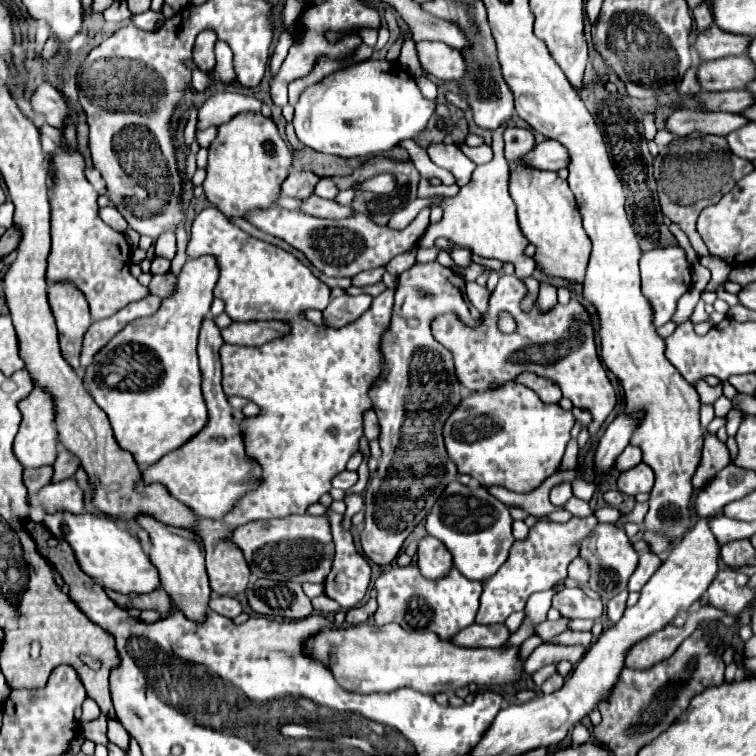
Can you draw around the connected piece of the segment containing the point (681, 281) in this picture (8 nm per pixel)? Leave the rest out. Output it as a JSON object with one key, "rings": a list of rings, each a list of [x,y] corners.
{"rings":[[[678,246],[656,248],[642,254],[640,272],[642,272],[642,292],[652,304],[652,314],[654,314],[652,322],[654,326],[664,326],[666,322],[670,322],[680,296],[690,288],[690,264]]]}

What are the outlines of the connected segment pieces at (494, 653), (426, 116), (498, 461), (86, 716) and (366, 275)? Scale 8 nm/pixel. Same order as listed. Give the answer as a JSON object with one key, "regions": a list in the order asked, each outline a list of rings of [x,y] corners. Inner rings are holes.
{"regions":[[[[356,624],[340,628],[322,628],[302,642],[302,652],[324,664],[336,682],[348,692],[372,694],[412,688],[422,694],[452,692],[476,682],[480,686],[516,682],[524,672],[518,660],[518,648],[460,648],[448,640],[440,640],[434,632],[406,632],[398,624]]],[[[366,60],[328,76],[328,86],[306,88],[295,104],[296,136],[316,152],[356,158],[376,156],[394,148],[400,140],[424,130],[436,110],[436,102],[422,96],[414,76],[398,62]]],[[[508,380],[508,382],[500,384],[500,388],[496,388],[496,392],[492,392],[492,390],[484,390],[484,392],[480,392],[480,394],[474,394],[474,392],[472,392],[470,396],[462,398],[460,406],[456,406],[454,412],[452,412],[452,416],[448,416],[448,420],[444,422],[444,434],[442,434],[442,436],[444,436],[444,446],[446,446],[446,450],[448,450],[448,456],[450,456],[450,460],[456,464],[456,468],[458,468],[460,474],[468,474],[468,476],[476,478],[476,480],[480,482],[480,486],[484,486],[486,490],[488,490],[490,486],[502,486],[502,488],[512,490],[512,492],[530,492],[530,490],[538,488],[548,476],[552,476],[552,474],[560,468],[560,460],[562,460],[562,456],[564,456],[566,442],[570,440],[570,430],[572,430],[574,422],[576,422],[576,420],[574,420],[572,412],[562,410],[558,404],[544,404],[544,402],[536,396],[536,392],[532,392],[530,388],[524,388],[522,384],[516,384],[514,380]]],[[[87,697],[82,705],[81,722],[88,722],[100,715],[101,711],[94,700]]],[[[384,267],[362,271],[354,276],[352,281],[354,281],[354,285],[356,286],[367,286],[374,284],[382,280],[382,276],[385,271],[386,269]]]]}

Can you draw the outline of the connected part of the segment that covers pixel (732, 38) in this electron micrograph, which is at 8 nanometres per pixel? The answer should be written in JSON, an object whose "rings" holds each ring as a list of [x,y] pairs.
{"rings":[[[710,26],[702,32],[698,32],[698,36],[694,40],[694,50],[696,50],[700,62],[724,58],[724,56],[732,56],[732,54],[740,56],[740,54],[746,54],[750,40],[752,38],[748,38],[748,36],[728,34],[728,32],[722,32],[718,26]]]}

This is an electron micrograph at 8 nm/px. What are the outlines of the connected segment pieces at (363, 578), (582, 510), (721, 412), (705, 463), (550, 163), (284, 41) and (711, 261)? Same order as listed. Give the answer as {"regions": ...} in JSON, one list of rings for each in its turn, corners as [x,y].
{"regions":[[[[328,508],[326,516],[330,520],[336,554],[332,572],[324,582],[324,592],[344,610],[348,610],[354,608],[366,594],[366,588],[370,584],[370,564],[356,552],[350,532],[340,528],[342,514],[336,514]]],[[[572,496],[572,498],[570,498],[562,508],[568,510],[572,516],[590,516],[590,514],[592,514],[588,502],[584,502],[584,500],[576,498],[576,496]]],[[[722,395],[713,404],[716,417],[726,417],[728,412],[732,409],[732,401]]],[[[704,430],[704,448],[702,448],[702,460],[700,468],[696,470],[692,484],[694,490],[700,490],[708,480],[712,480],[722,468],[730,464],[730,452],[722,440],[718,440],[716,434],[710,434]]],[[[544,140],[538,146],[534,146],[532,152],[528,152],[528,156],[524,156],[524,164],[540,170],[560,170],[568,166],[568,162],[570,160],[566,148],[562,148],[562,144],[556,140]]],[[[283,32],[277,42],[274,52],[269,60],[269,67],[272,77],[279,71],[289,48],[293,44],[293,37],[287,32]]],[[[707,255],[700,258],[700,263],[711,271],[711,279],[703,292],[714,292],[720,285],[724,284],[732,270],[732,266],[718,258]]]]}

